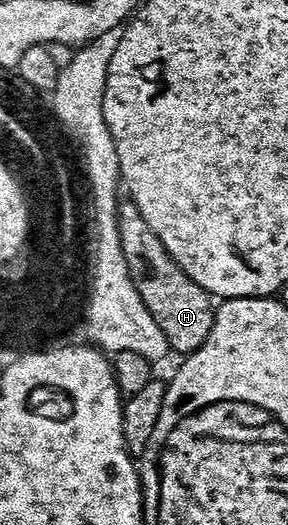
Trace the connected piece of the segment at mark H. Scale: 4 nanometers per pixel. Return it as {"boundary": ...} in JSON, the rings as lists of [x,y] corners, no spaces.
{"boundary":[[[133,202],[124,203],[119,209],[119,233],[133,286],[137,286],[141,302],[145,302],[149,314],[153,314],[153,322],[161,326],[165,338],[171,344],[171,352],[180,352],[180,357],[186,358],[201,350],[213,330],[216,301],[205,289],[197,286],[197,282],[193,282],[185,270],[181,270],[169,250],[165,250],[161,238],[149,230],[149,222],[145,222],[141,210]]]}

